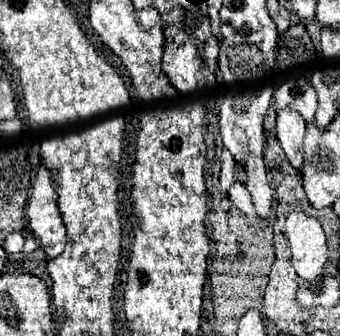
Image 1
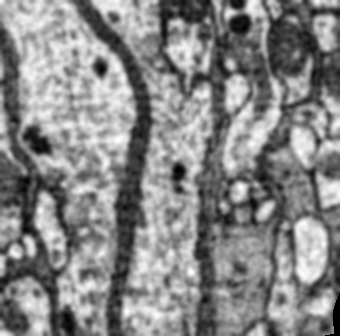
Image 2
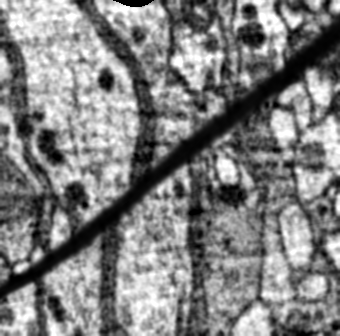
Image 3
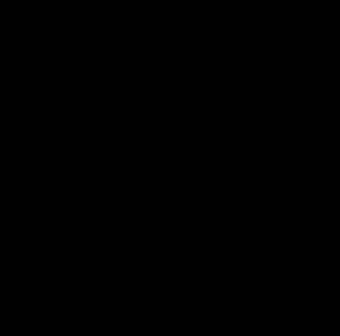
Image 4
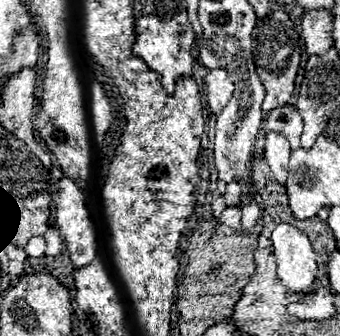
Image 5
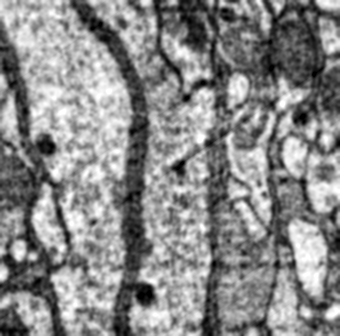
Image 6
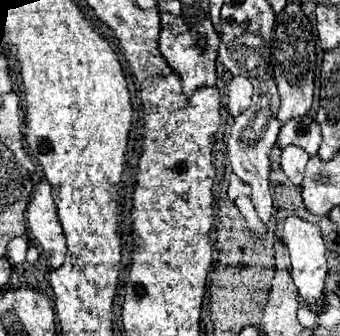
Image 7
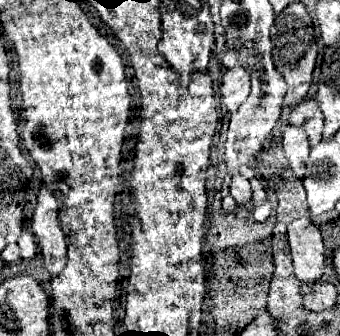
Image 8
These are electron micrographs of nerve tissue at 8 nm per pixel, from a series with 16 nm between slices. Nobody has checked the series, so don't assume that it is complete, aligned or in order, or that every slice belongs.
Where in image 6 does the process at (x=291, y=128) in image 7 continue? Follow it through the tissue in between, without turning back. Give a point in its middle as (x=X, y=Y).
(x=302, y=121)

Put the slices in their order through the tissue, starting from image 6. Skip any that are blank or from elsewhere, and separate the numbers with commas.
6, 7, 1, 5, 2, 8, 3

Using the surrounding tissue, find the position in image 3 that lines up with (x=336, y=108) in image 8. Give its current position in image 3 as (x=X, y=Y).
(x=323, y=91)

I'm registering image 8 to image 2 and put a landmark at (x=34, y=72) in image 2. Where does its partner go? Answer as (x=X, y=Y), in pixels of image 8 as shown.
(x=37, y=71)

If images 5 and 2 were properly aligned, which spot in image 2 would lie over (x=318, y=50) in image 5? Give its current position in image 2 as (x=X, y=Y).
(x=329, y=52)

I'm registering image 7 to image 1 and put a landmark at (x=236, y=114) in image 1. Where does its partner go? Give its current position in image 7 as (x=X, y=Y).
(x=244, y=146)

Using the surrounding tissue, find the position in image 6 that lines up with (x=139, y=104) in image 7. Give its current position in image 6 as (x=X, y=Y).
(x=140, y=101)

